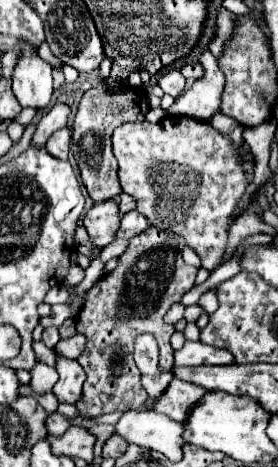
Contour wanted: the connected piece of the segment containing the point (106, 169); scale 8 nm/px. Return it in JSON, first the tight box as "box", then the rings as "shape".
{"box":[72,80,150,202],"shape":[[[100,80],[92,90],[84,92],[76,118],[74,118],[74,128],[72,128],[72,154],[74,154],[74,160],[80,168],[80,176],[82,176],[84,186],[92,200],[104,202],[122,192],[118,174],[116,174],[118,164],[112,154],[110,138],[112,138],[112,132],[116,126],[120,126],[124,122],[144,120],[148,110],[150,110],[148,98],[142,88],[122,86],[116,90],[116,88],[110,88],[106,80]]]}

